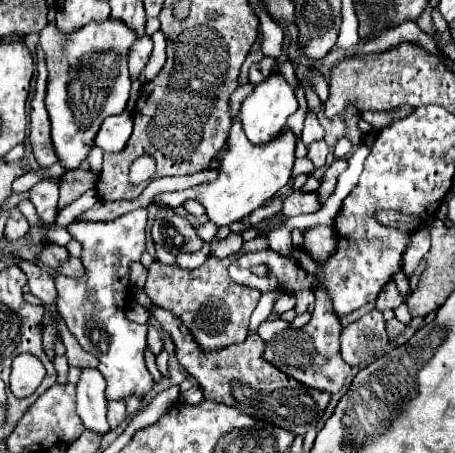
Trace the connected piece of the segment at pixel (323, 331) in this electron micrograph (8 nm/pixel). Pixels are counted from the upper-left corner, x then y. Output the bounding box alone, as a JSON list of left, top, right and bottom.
[263,292,351,394]

